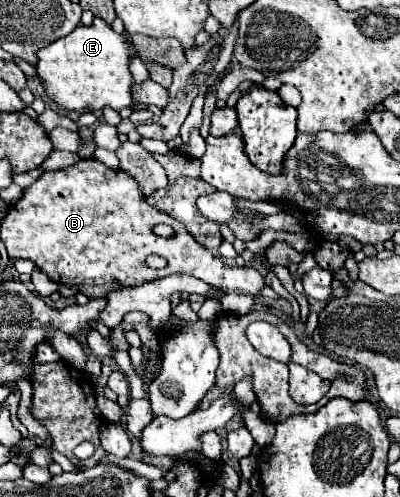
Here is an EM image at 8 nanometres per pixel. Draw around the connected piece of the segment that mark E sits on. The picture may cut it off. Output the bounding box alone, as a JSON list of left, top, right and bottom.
[36,17,136,111]

